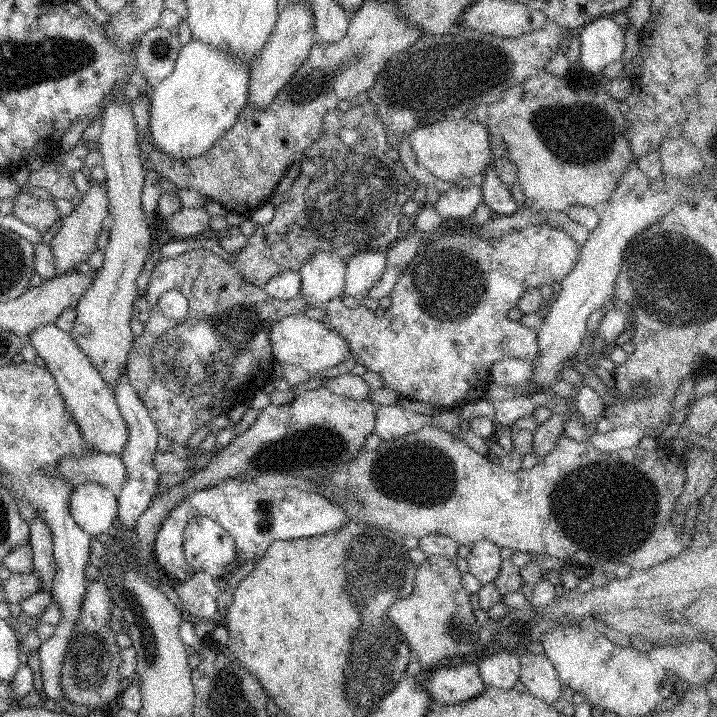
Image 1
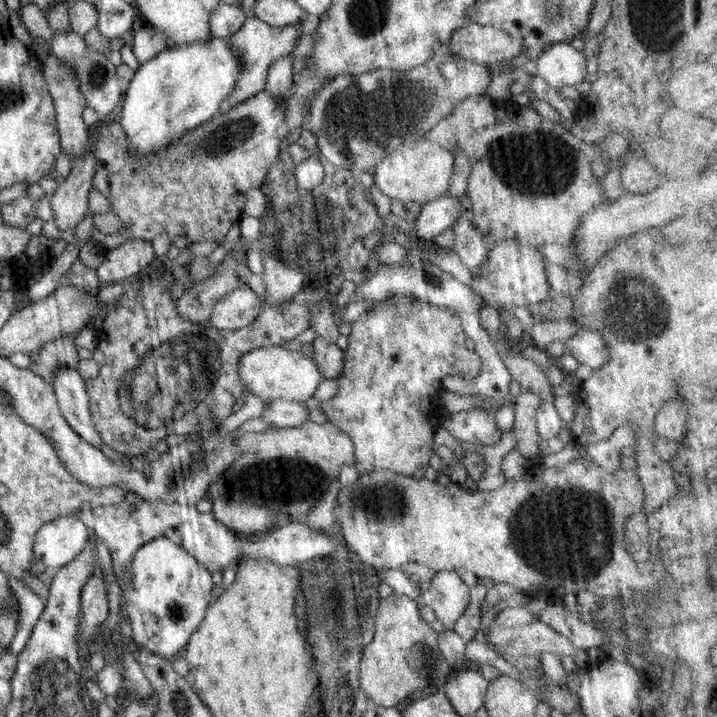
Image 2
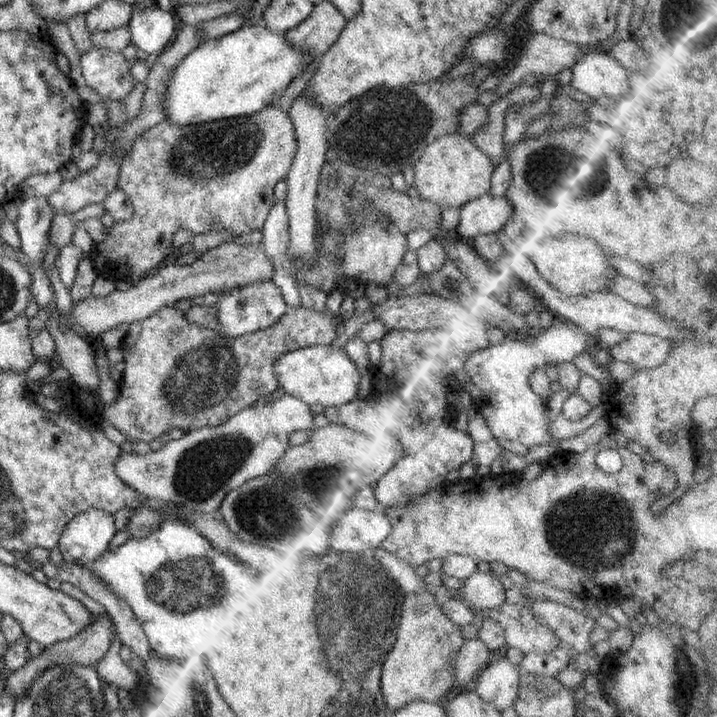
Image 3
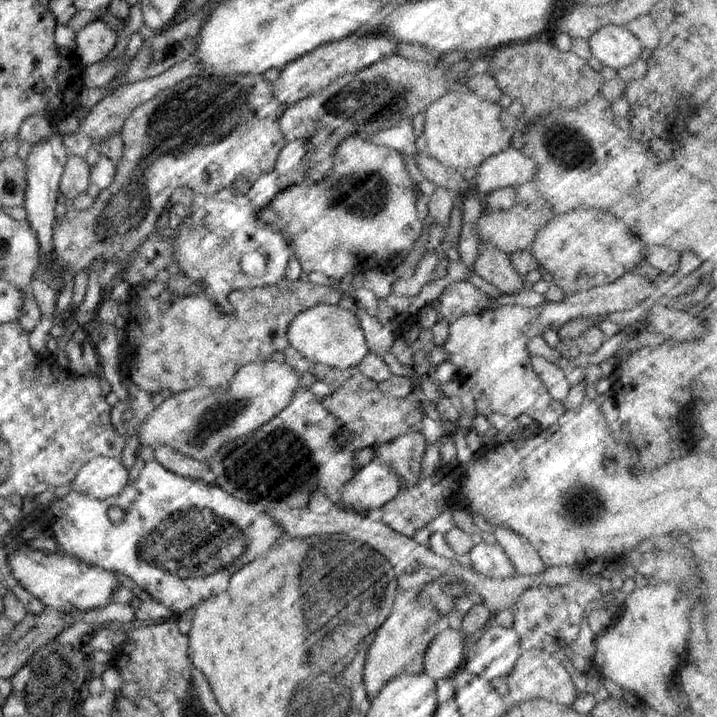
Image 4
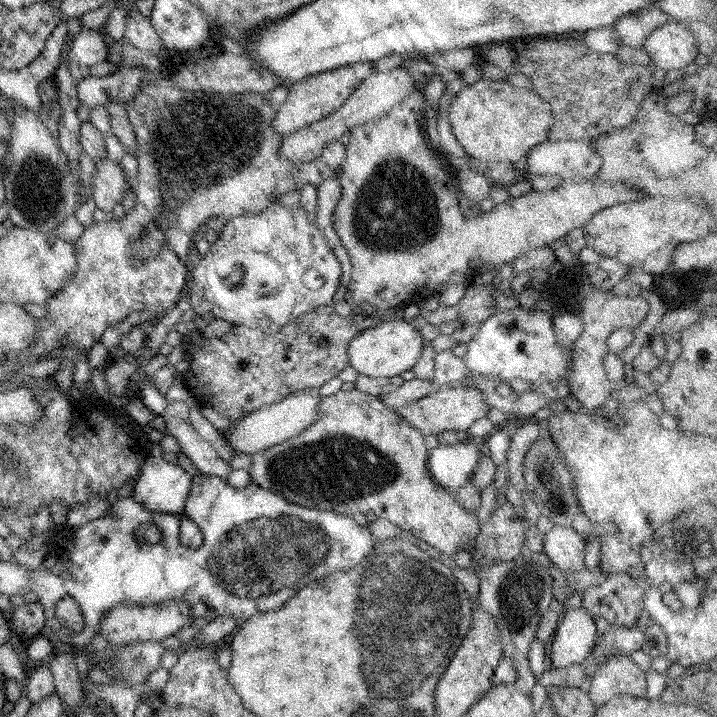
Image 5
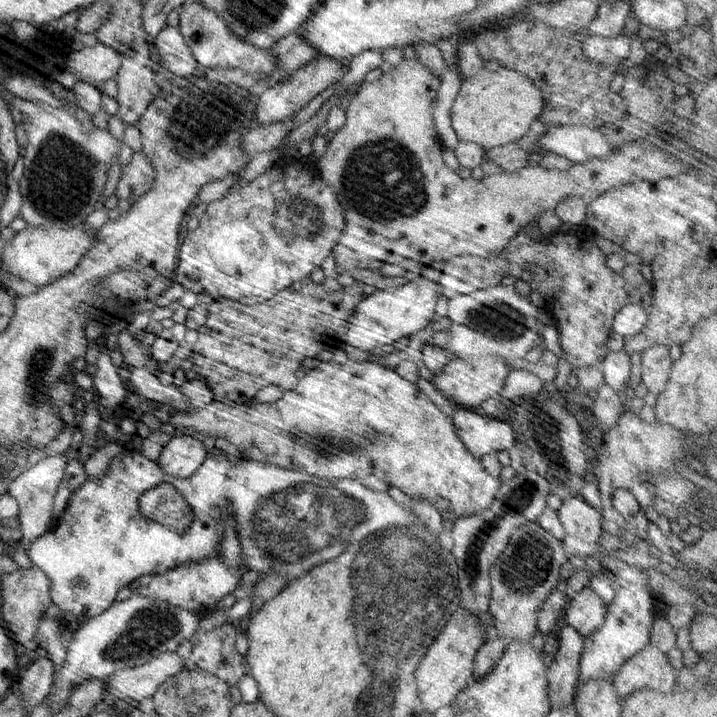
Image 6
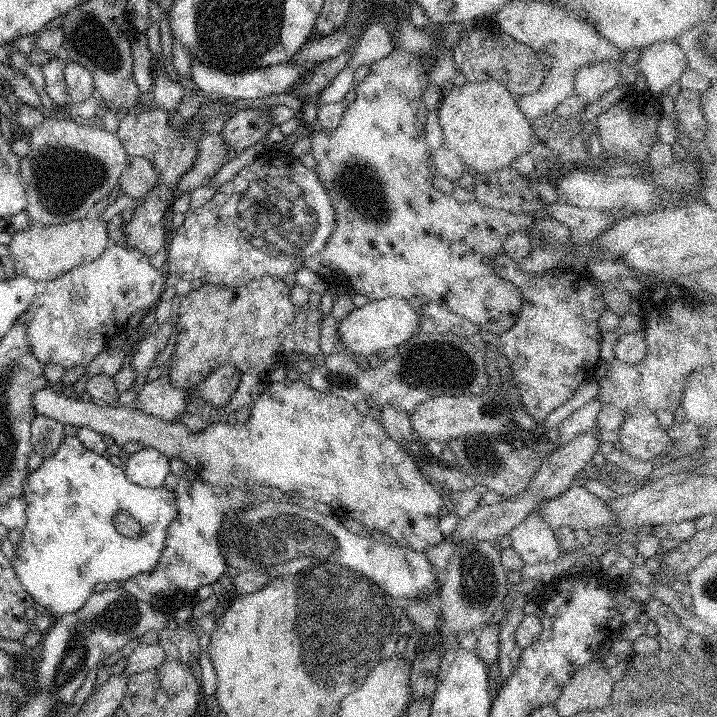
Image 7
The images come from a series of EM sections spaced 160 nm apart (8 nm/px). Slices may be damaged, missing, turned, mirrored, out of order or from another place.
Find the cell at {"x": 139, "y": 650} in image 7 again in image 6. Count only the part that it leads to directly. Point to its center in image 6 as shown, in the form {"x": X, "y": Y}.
{"x": 138, "y": 682}

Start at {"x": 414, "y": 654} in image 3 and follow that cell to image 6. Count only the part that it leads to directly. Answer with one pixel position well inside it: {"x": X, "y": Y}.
{"x": 446, "y": 668}

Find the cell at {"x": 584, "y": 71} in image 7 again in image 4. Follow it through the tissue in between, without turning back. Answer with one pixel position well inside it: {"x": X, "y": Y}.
{"x": 579, "y": 21}

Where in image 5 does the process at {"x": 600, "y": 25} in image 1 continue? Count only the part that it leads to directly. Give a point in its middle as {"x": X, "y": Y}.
{"x": 672, "y": 47}

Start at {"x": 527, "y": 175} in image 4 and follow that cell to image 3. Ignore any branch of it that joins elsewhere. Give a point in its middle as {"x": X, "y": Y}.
{"x": 482, "y": 217}

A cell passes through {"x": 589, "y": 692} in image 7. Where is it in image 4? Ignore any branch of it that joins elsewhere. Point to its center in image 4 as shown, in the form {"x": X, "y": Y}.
{"x": 536, "y": 673}

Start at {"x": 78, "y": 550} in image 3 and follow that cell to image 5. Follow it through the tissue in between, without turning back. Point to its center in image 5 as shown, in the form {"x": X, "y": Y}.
{"x": 163, "y": 489}

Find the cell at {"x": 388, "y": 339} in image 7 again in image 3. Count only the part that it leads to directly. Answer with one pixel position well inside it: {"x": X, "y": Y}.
{"x": 326, "y": 376}

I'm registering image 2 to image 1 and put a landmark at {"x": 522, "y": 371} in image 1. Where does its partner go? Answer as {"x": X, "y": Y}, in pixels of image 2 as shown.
{"x": 478, "y": 398}

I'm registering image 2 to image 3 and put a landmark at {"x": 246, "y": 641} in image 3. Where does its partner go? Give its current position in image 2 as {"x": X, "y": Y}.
{"x": 221, "y": 650}

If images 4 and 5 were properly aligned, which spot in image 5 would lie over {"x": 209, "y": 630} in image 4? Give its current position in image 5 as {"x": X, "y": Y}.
{"x": 259, "y": 649}

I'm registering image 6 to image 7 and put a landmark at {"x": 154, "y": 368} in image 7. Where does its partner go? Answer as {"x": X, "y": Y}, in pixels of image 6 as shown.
{"x": 183, "y": 361}

